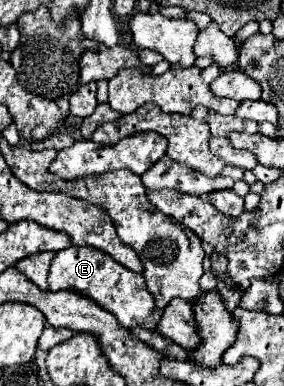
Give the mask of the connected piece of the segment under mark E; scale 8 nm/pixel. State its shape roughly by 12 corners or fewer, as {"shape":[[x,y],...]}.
{"shape":[[95,247],[55,253],[49,289],[73,289],[127,327],[161,309],[141,273]]}

